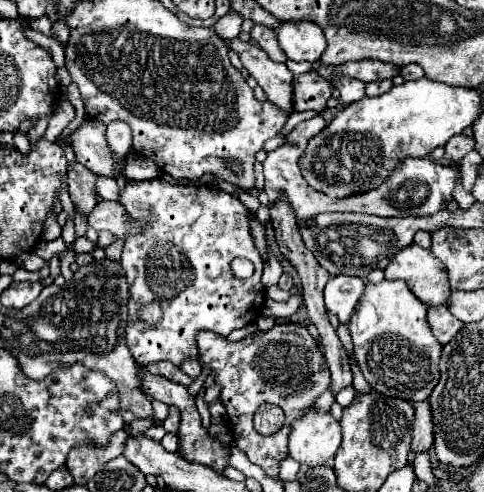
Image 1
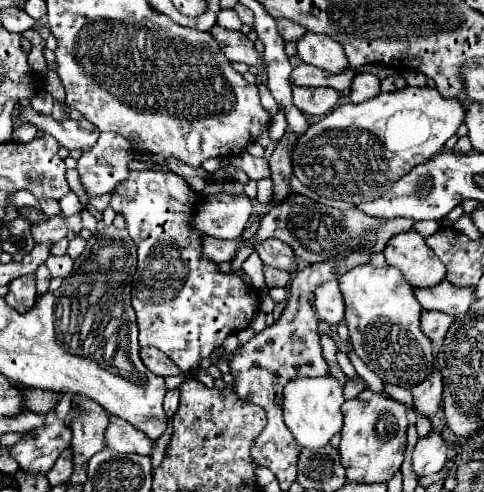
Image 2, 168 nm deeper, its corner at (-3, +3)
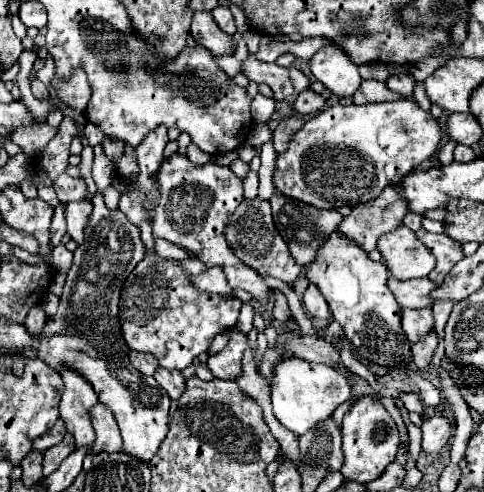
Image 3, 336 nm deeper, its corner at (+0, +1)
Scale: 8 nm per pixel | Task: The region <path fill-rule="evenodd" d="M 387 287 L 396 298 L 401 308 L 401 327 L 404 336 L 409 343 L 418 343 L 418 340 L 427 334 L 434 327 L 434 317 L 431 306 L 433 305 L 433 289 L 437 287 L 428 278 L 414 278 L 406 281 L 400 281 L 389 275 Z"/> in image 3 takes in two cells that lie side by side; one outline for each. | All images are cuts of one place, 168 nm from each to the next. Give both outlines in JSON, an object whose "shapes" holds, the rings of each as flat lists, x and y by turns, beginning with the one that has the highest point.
{"shapes":[[[389,275,387,287,399,303,400,308,422,309,433,305,433,289,437,287,428,278,400,281]],[[431,307,422,309,401,308,401,327,409,343,418,340,434,327,434,317]]]}

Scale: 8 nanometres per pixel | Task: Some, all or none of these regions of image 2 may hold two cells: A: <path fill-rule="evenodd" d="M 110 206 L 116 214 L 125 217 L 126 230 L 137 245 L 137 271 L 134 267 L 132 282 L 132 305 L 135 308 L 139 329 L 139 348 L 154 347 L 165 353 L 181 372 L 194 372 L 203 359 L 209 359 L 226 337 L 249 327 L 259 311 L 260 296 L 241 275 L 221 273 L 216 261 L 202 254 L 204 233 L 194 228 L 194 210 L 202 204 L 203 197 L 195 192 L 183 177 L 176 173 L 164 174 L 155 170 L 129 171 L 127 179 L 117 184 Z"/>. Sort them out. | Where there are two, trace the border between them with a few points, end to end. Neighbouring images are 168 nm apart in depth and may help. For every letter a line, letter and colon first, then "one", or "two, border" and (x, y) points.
A: one

